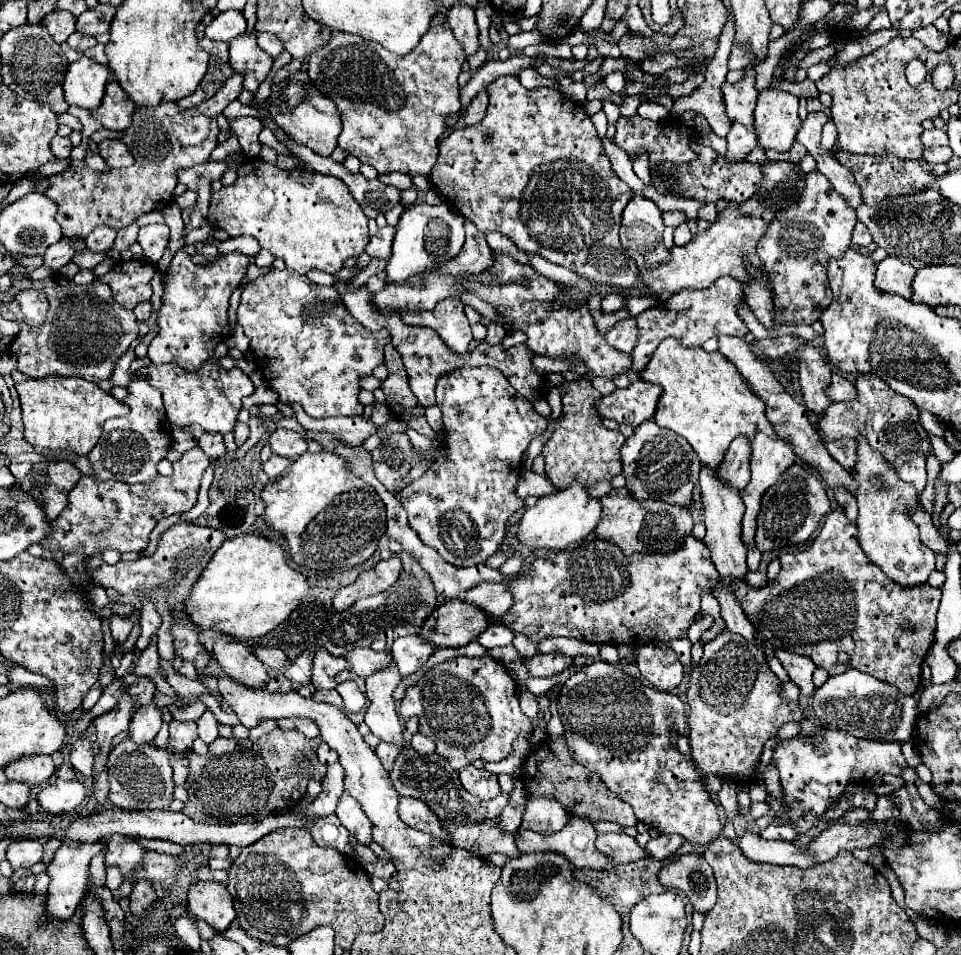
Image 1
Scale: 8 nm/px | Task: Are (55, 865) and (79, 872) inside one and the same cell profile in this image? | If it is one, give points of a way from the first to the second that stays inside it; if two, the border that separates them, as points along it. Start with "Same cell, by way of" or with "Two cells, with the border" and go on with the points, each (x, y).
Same cell, by way of (65, 872)

